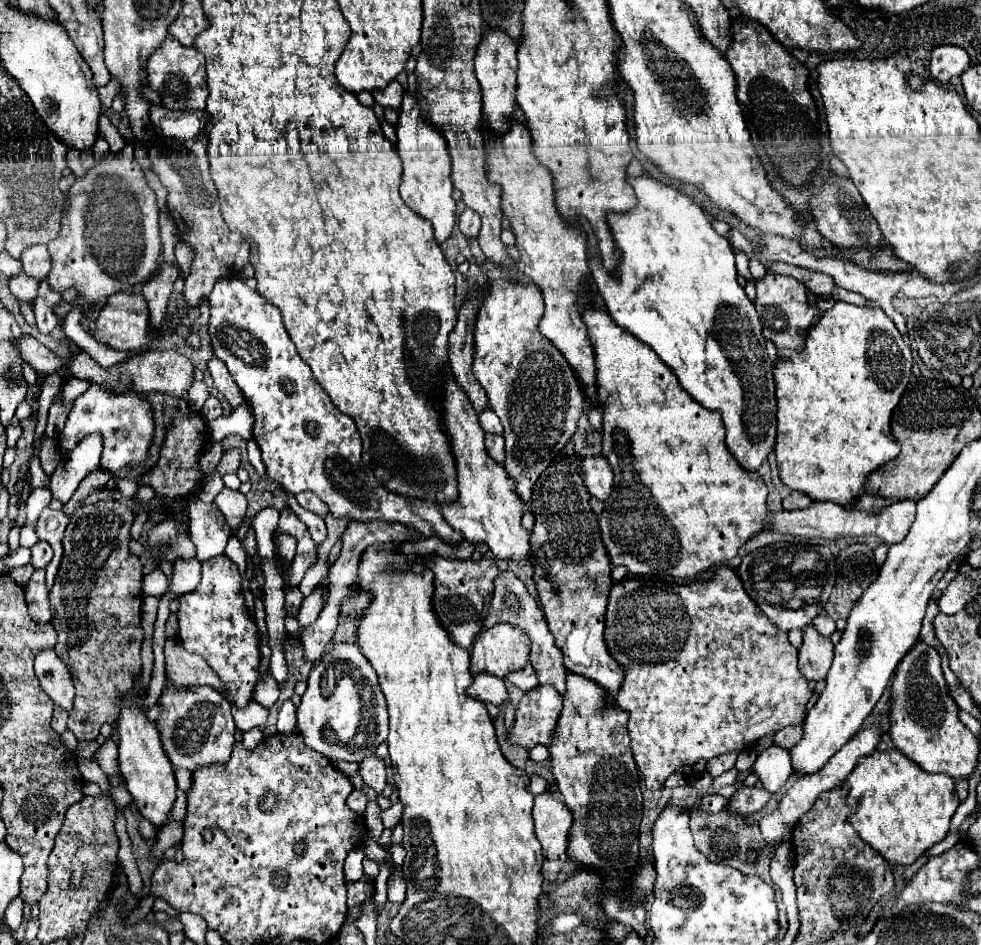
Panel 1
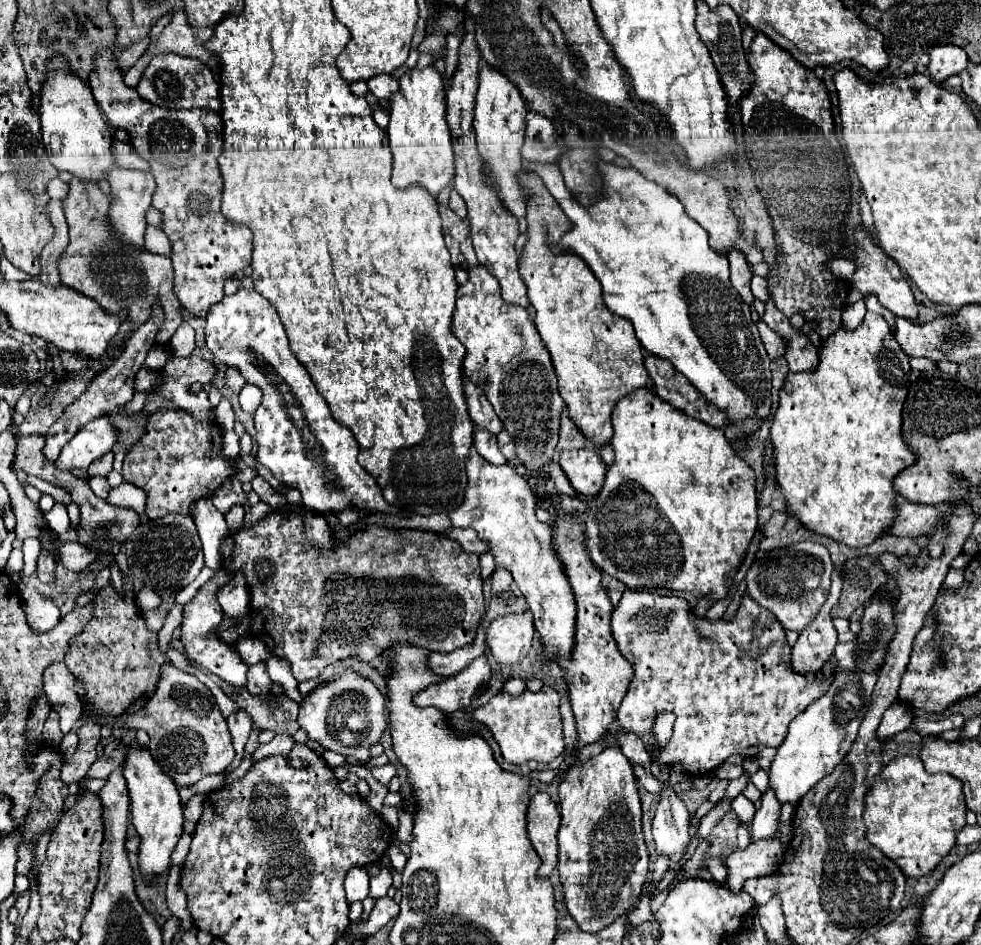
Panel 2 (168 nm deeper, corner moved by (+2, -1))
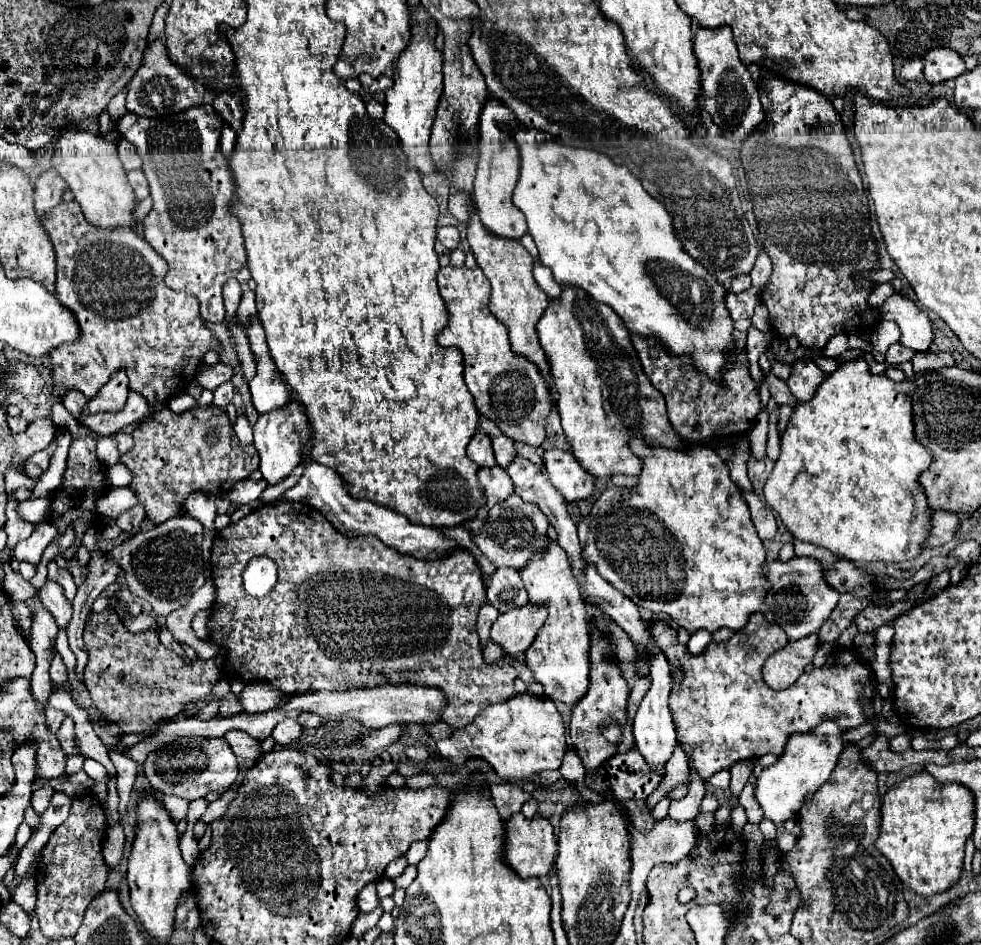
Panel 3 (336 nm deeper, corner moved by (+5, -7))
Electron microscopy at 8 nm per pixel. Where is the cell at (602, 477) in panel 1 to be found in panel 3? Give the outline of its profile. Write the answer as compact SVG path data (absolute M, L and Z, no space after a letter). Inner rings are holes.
M547 450L543 454L543 462L545 462L545 470L549 472L551 484L561 492L561 496L567 502L581 502L581 500L587 500L587 498L593 496L595 476L591 476L587 470L583 470L579 460L575 460L575 456L571 456L571 452L567 452L567 450Z

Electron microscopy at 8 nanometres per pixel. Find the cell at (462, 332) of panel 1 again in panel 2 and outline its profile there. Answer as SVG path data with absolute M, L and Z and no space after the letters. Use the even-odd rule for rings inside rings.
M464 380L464 390L466 390L466 398L468 398L468 414L474 420L474 424L492 434L498 434L498 430L502 430L502 422L494 414L492 406L490 406L488 398L482 394L482 390L478 386L474 386L470 380Z

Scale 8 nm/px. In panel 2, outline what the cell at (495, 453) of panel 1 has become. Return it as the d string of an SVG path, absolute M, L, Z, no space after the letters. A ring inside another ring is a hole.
M478 428L476 434L474 434L474 446L478 450L478 454L490 462L490 464L506 464L506 458L502 456L502 452L498 450L498 444L496 444L496 436L490 434L488 430L482 430Z

